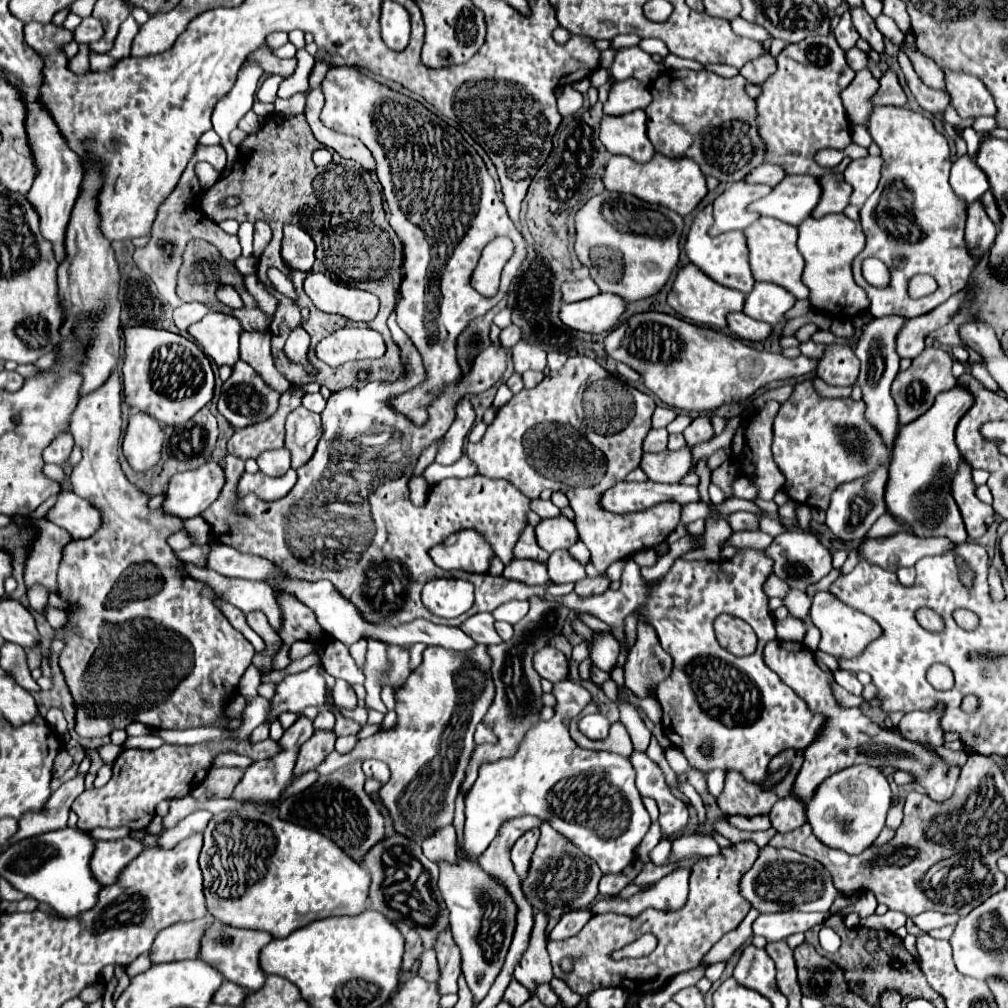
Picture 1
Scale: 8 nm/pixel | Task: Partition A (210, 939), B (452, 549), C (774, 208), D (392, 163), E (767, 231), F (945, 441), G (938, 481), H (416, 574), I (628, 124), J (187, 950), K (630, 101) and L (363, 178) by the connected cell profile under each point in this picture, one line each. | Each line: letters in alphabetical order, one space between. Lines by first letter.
A
B
C
D
E
F G
H
I
J
K
L

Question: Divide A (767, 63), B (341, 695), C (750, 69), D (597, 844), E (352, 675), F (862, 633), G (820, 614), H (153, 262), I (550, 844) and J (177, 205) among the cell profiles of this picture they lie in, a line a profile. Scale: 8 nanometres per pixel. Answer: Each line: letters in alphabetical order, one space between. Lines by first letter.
A C
B
D
E
F G
H J
I

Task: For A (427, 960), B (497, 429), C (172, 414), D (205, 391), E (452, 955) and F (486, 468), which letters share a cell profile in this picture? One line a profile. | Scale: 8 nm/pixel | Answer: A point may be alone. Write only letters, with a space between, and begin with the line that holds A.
A
B F
C D
E

